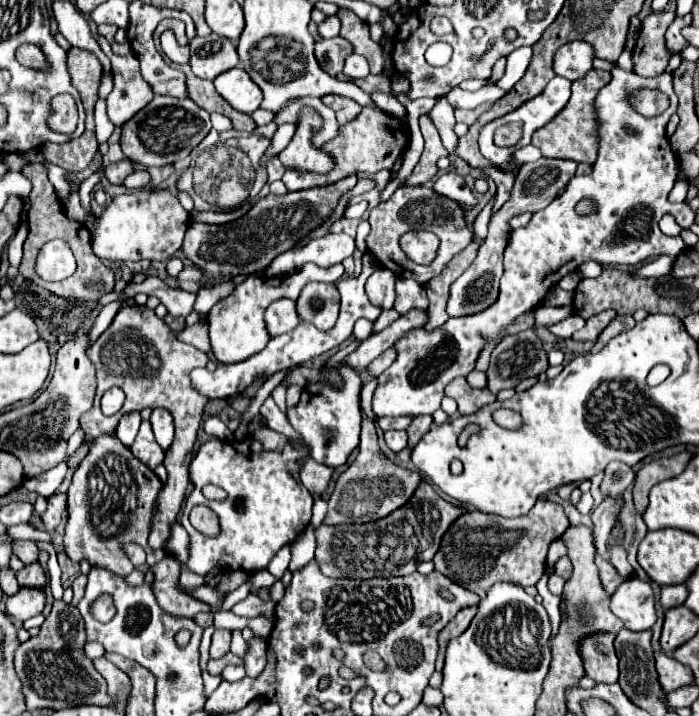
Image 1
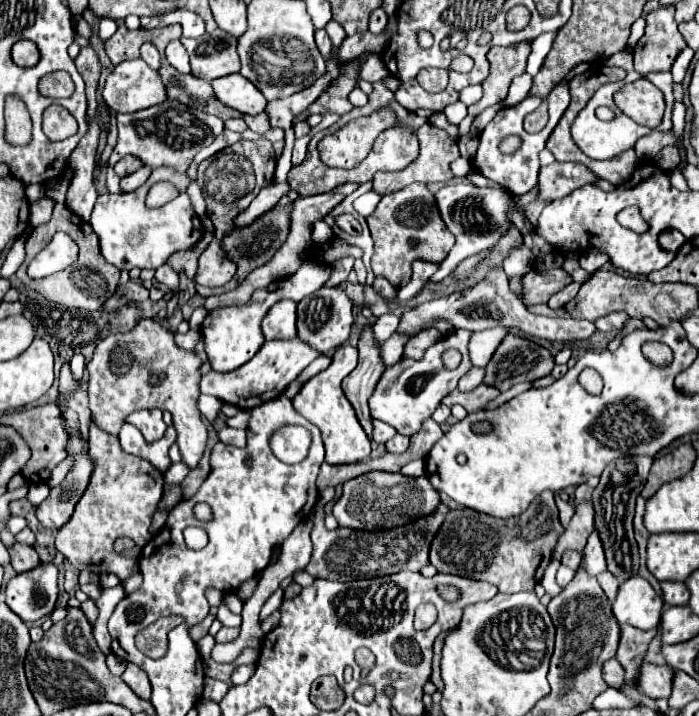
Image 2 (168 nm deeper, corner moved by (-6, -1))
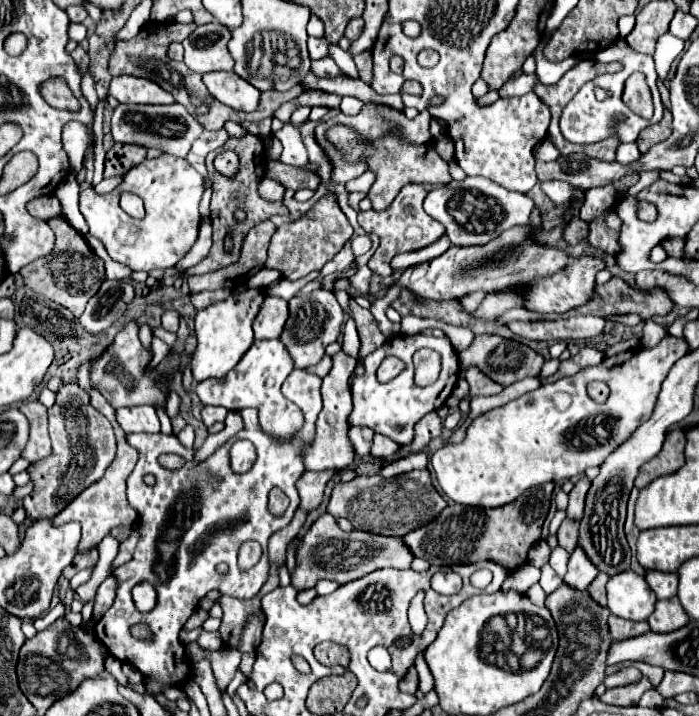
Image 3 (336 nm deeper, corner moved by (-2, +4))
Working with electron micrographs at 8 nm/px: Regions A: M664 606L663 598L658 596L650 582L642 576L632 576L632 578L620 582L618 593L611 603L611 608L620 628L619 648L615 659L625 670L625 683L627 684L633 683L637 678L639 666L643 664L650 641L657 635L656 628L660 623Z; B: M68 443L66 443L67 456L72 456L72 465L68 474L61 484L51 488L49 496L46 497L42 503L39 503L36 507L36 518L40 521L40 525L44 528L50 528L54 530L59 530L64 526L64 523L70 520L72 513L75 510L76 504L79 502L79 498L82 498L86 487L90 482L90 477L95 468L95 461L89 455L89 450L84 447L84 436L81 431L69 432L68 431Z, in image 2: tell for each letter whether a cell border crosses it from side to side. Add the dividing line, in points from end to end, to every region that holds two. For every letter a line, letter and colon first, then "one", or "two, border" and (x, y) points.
A: two, border (619, 623), (624, 622), (640, 629), (655, 629)
B: one

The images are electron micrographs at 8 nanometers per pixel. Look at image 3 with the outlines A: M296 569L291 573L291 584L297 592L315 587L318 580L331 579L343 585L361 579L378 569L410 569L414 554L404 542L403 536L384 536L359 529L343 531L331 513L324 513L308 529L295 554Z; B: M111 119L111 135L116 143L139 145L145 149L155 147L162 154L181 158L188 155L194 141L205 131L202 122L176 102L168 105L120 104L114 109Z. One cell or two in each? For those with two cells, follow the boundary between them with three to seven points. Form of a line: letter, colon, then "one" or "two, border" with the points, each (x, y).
A: one
B: one

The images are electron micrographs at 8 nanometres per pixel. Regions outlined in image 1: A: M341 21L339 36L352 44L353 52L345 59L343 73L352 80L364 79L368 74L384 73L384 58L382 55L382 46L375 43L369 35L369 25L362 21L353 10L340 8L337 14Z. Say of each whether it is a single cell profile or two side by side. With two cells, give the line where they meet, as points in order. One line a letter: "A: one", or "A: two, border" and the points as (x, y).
A: two, border (353, 52), (360, 54), (367, 61), (370, 73)

